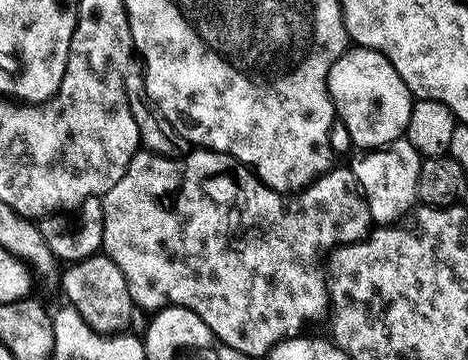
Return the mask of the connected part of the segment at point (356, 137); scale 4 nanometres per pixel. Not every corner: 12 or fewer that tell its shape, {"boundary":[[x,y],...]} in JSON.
{"boundary":[[374,48],[331,66],[336,119],[361,150],[402,139],[415,99]]}

